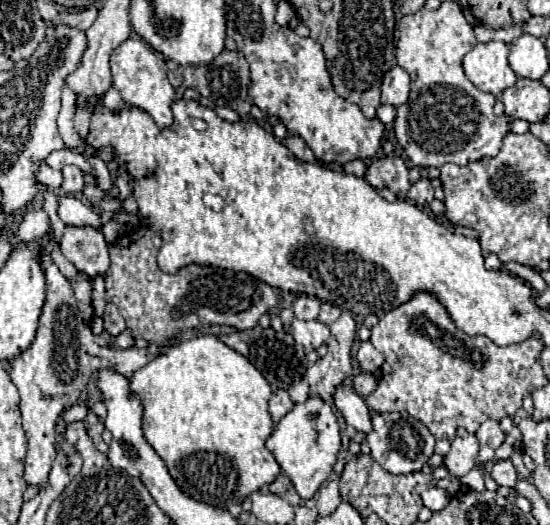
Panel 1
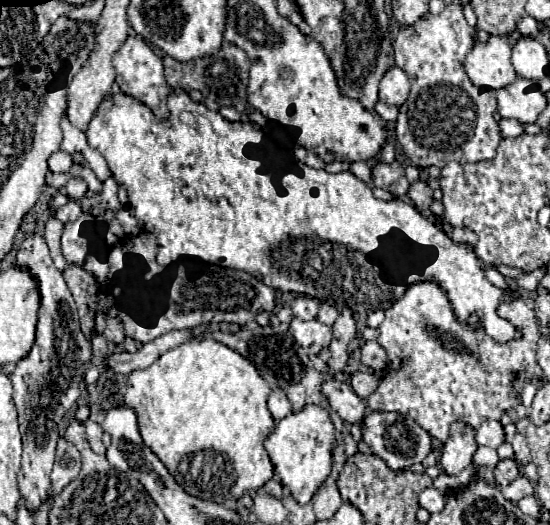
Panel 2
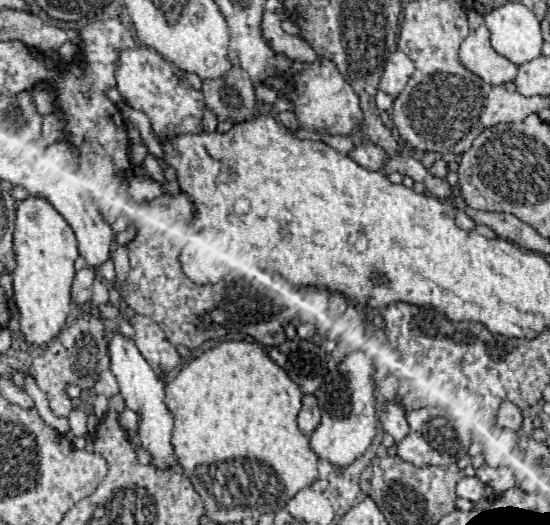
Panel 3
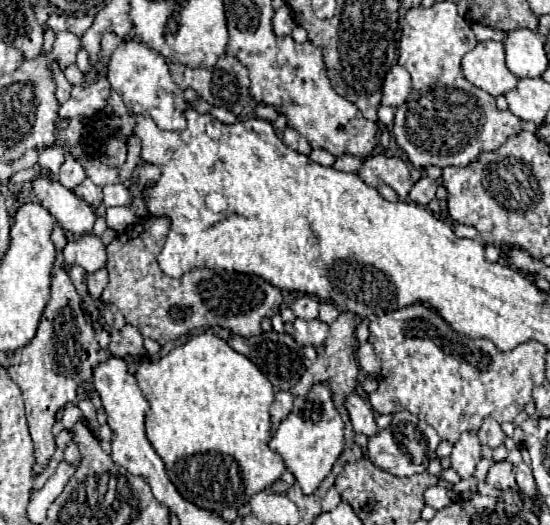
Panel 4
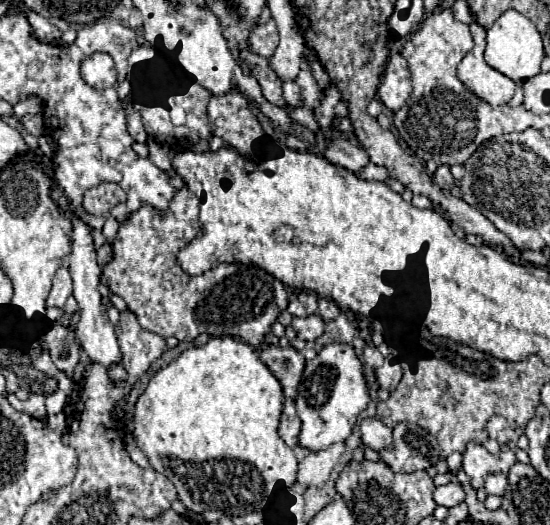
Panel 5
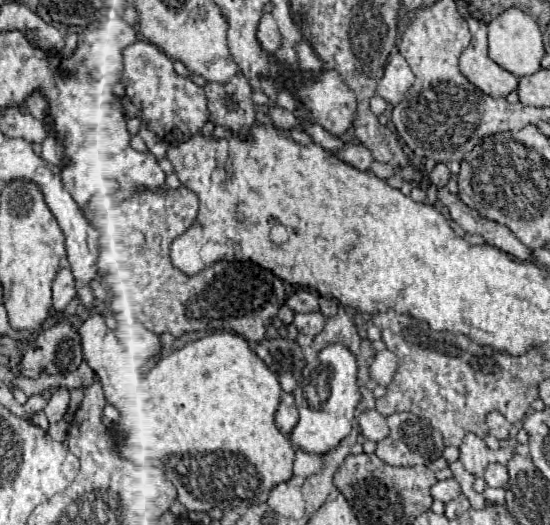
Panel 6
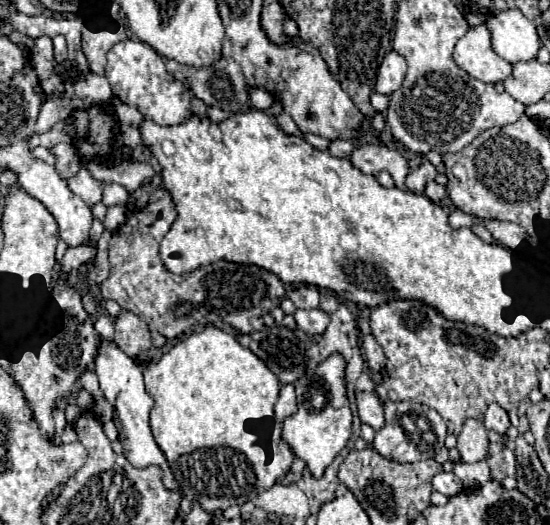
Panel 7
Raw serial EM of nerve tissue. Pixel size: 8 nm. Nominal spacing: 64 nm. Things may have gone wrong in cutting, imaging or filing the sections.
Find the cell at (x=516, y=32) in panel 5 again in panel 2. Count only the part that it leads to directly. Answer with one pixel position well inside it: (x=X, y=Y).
(x=531, y=61)

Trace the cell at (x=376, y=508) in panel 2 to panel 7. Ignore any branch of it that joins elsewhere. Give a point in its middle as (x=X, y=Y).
(x=392, y=494)

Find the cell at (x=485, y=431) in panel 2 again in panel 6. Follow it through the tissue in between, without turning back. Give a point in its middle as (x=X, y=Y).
(x=497, y=425)

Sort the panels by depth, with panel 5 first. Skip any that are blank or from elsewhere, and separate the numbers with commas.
5, 6, 3, 7, 4, 1, 2

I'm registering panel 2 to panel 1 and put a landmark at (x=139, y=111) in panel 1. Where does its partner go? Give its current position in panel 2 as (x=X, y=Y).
(x=139, y=111)

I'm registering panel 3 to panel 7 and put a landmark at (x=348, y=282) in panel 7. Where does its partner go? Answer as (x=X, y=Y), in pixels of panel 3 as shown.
(x=357, y=283)

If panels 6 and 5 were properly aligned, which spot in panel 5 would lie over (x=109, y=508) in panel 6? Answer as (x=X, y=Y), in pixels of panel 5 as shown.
(x=109, y=503)

